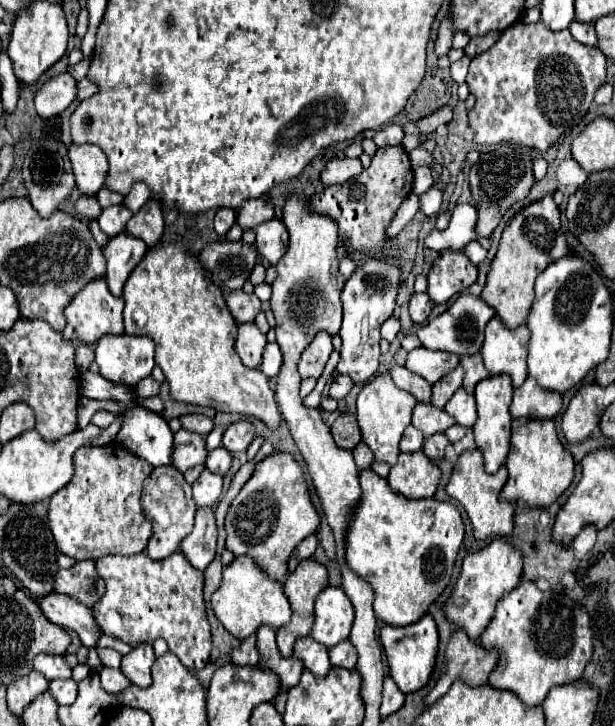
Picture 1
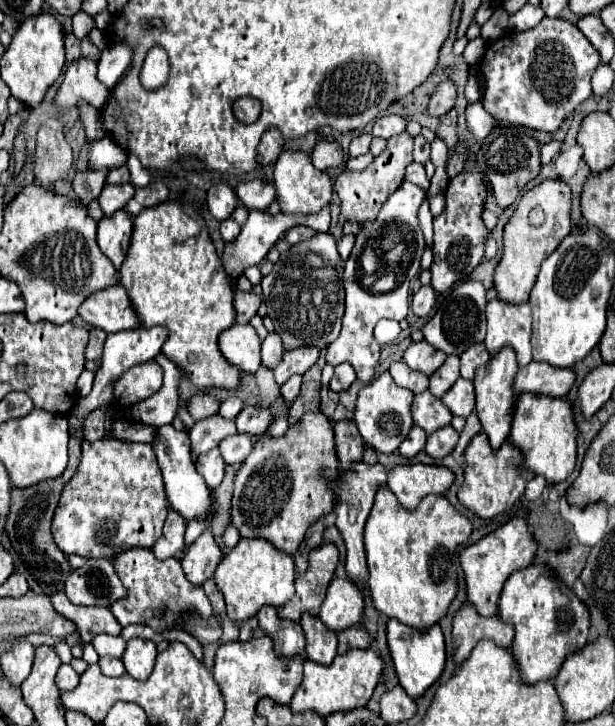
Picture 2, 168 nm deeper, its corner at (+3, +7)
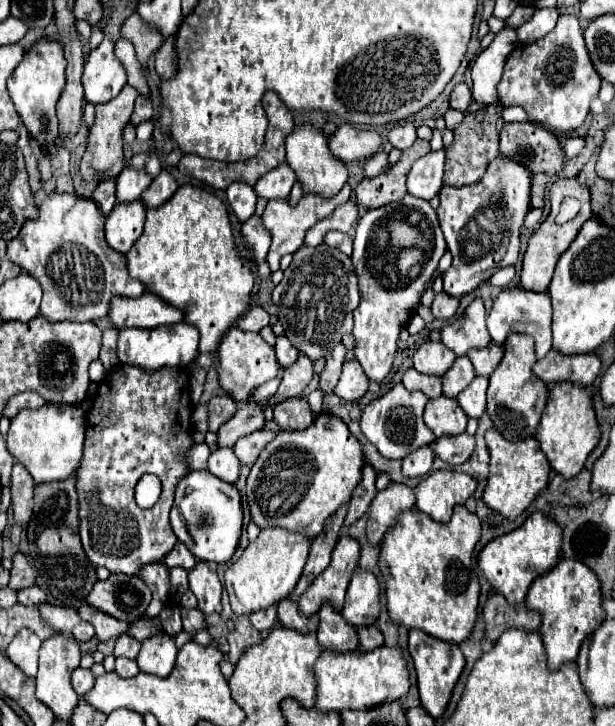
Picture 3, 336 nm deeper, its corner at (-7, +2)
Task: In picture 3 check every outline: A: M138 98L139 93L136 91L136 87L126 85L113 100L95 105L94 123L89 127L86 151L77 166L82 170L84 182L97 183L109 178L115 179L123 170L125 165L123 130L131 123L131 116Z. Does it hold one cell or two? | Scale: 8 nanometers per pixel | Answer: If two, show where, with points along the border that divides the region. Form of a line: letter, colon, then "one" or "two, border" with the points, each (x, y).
A: one

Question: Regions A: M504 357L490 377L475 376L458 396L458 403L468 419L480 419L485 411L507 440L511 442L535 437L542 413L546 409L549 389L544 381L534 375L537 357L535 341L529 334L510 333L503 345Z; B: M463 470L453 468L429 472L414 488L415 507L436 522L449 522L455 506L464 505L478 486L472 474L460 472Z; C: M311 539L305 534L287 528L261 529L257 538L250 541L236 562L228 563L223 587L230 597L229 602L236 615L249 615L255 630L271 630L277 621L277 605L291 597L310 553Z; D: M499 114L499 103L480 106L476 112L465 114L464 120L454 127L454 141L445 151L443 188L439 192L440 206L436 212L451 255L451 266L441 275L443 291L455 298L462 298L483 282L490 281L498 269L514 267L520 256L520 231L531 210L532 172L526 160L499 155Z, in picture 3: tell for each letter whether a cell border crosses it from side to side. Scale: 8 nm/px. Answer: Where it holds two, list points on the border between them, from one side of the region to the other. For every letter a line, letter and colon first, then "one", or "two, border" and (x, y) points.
A: two, border (489, 377), (486, 388), (487, 410)
B: one
C: two, border (276, 605), (273, 602), (266, 608), (253, 611), (249, 615)
D: two, border (498, 155), (487, 165), (481, 177), (474, 183), (460, 187), (443, 186)

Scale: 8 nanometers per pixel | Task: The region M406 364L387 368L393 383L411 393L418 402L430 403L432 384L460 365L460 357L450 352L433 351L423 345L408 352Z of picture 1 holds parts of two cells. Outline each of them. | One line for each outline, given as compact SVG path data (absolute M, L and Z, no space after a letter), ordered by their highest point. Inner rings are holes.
M423 345L408 352L405 367L417 376L435 384L460 365L460 357L450 352L433 351Z
M405 365L387 368L390 372L393 383L411 393L418 402L430 403L432 397L432 384L424 380L421 376L417 376L410 370L407 370Z

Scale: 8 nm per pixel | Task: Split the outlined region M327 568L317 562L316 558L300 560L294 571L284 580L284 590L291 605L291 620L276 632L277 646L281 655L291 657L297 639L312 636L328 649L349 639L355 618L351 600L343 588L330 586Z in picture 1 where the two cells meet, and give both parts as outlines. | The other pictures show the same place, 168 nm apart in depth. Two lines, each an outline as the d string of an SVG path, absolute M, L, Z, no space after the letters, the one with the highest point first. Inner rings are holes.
M307 558L300 560L294 571L290 572L287 579L284 580L284 590L290 605L291 605L291 620L288 624L281 626L276 632L277 646L281 655L291 657L294 649L294 644L297 639L304 636L310 636L311 629L314 623L314 605L315 599L321 595L321 592L329 585L327 576L327 568L317 562L316 558Z
M327 586L315 599L310 636L329 649L349 639L354 618L353 604L343 588Z

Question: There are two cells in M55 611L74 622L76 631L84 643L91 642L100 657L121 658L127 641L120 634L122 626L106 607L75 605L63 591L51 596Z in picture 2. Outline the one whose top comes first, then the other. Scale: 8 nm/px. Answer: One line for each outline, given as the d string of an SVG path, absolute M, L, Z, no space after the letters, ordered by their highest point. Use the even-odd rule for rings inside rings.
M63 591L51 596L51 603L55 611L74 622L76 631L84 643L92 642L95 635L105 633L112 636L120 636L122 626L115 621L114 615L106 607L75 605Z
M105 633L95 635L92 645L98 656L121 658L126 650L127 641L120 636L112 636Z

